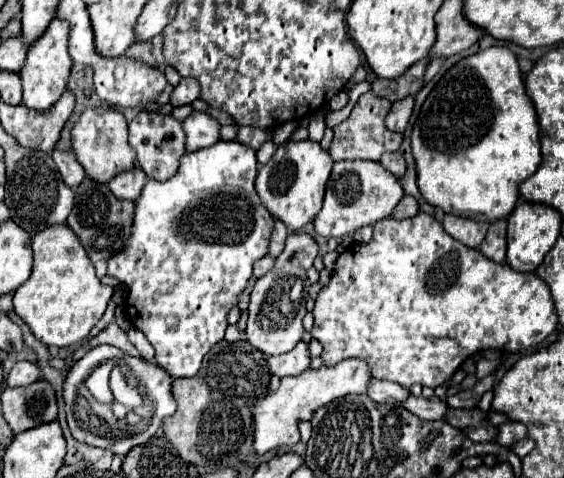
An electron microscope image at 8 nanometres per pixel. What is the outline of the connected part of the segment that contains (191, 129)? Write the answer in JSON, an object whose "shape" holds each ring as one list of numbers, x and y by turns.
{"shape":[[194,110,184,120,186,132,186,150,194,152,200,148,208,148,220,140,220,122,206,112]]}

